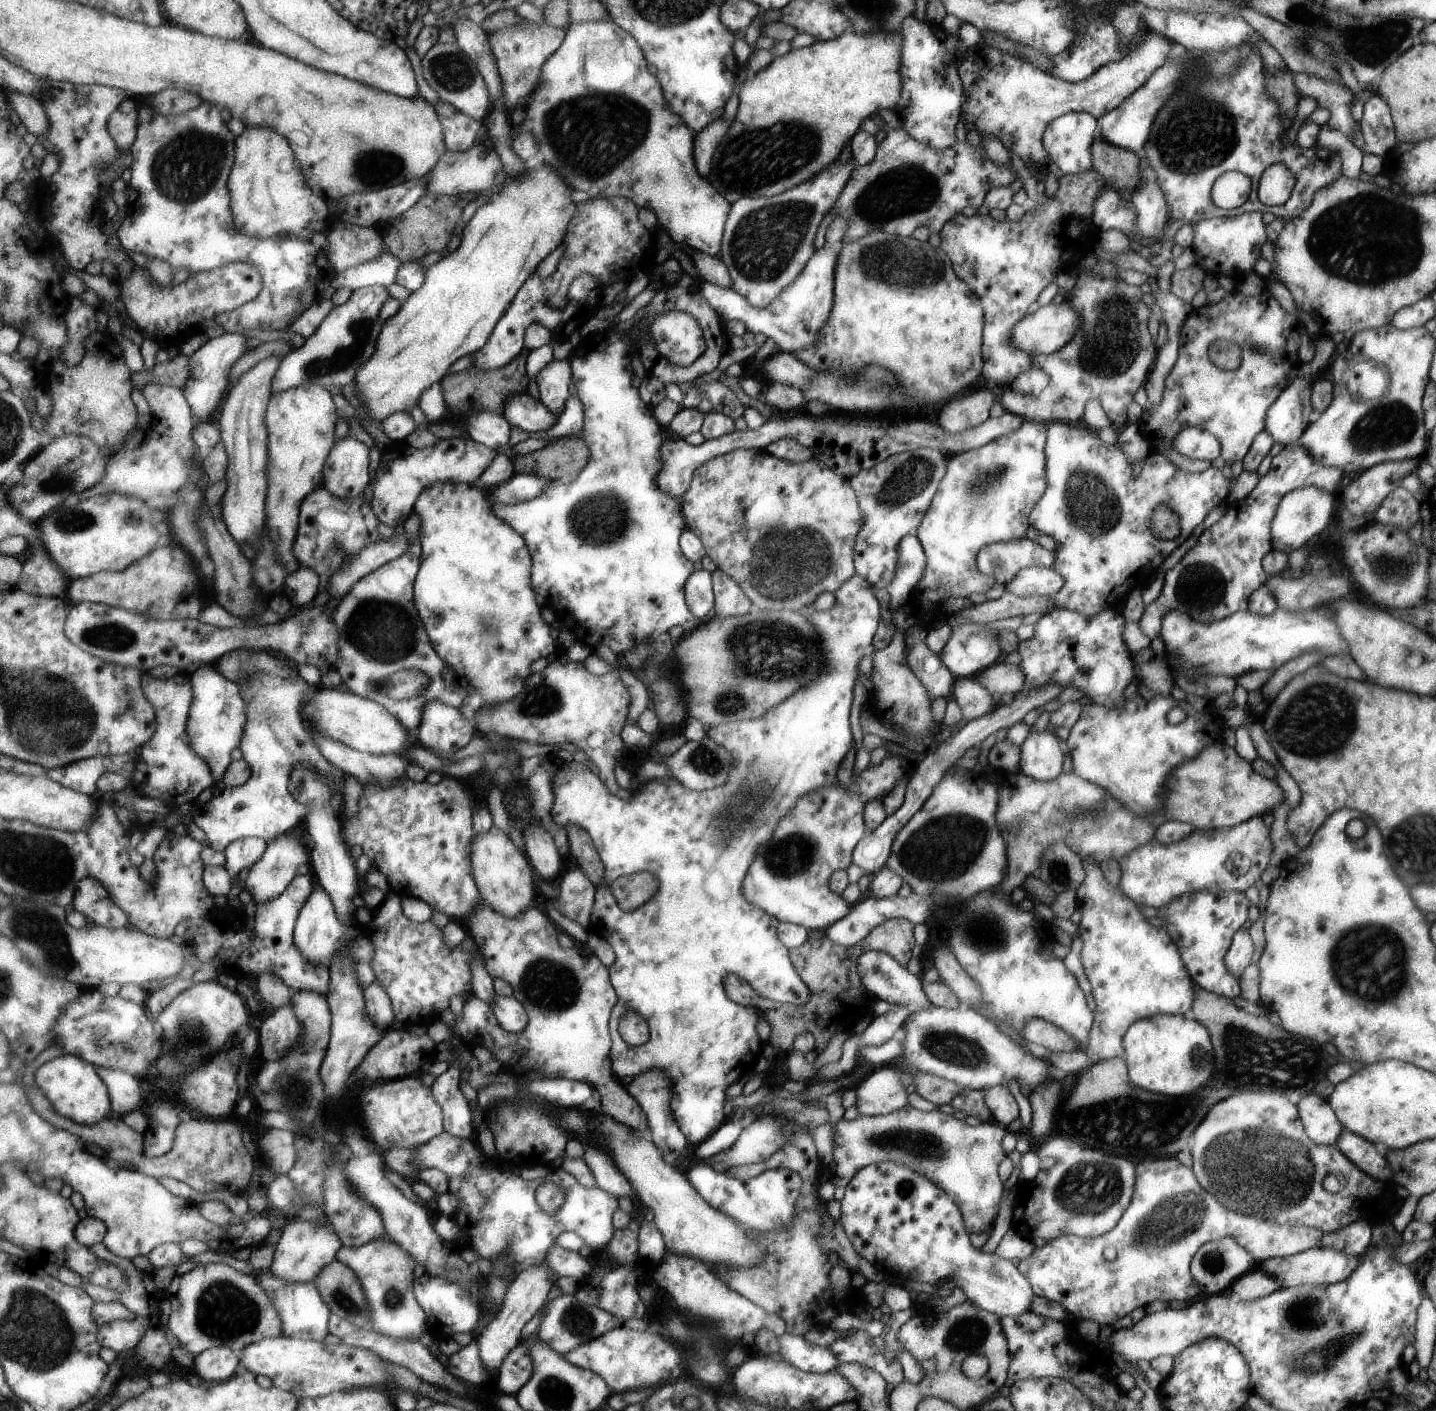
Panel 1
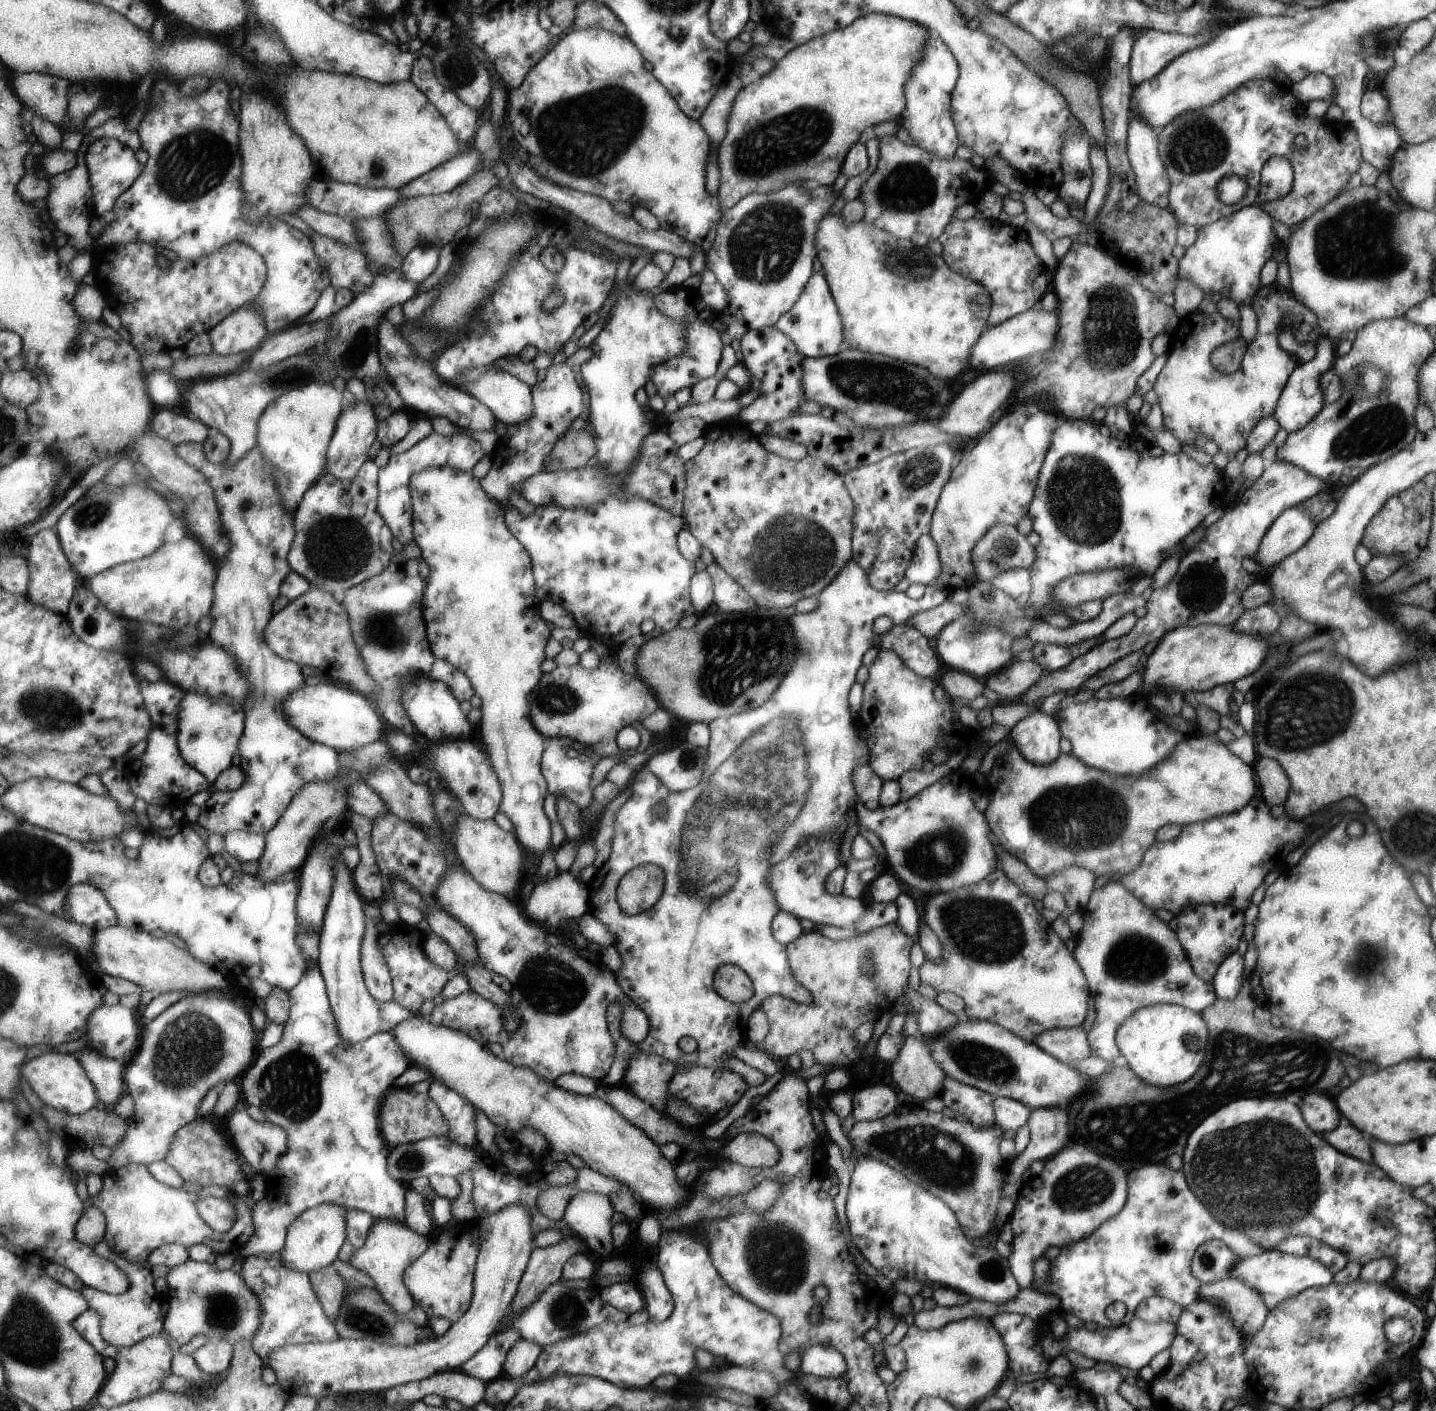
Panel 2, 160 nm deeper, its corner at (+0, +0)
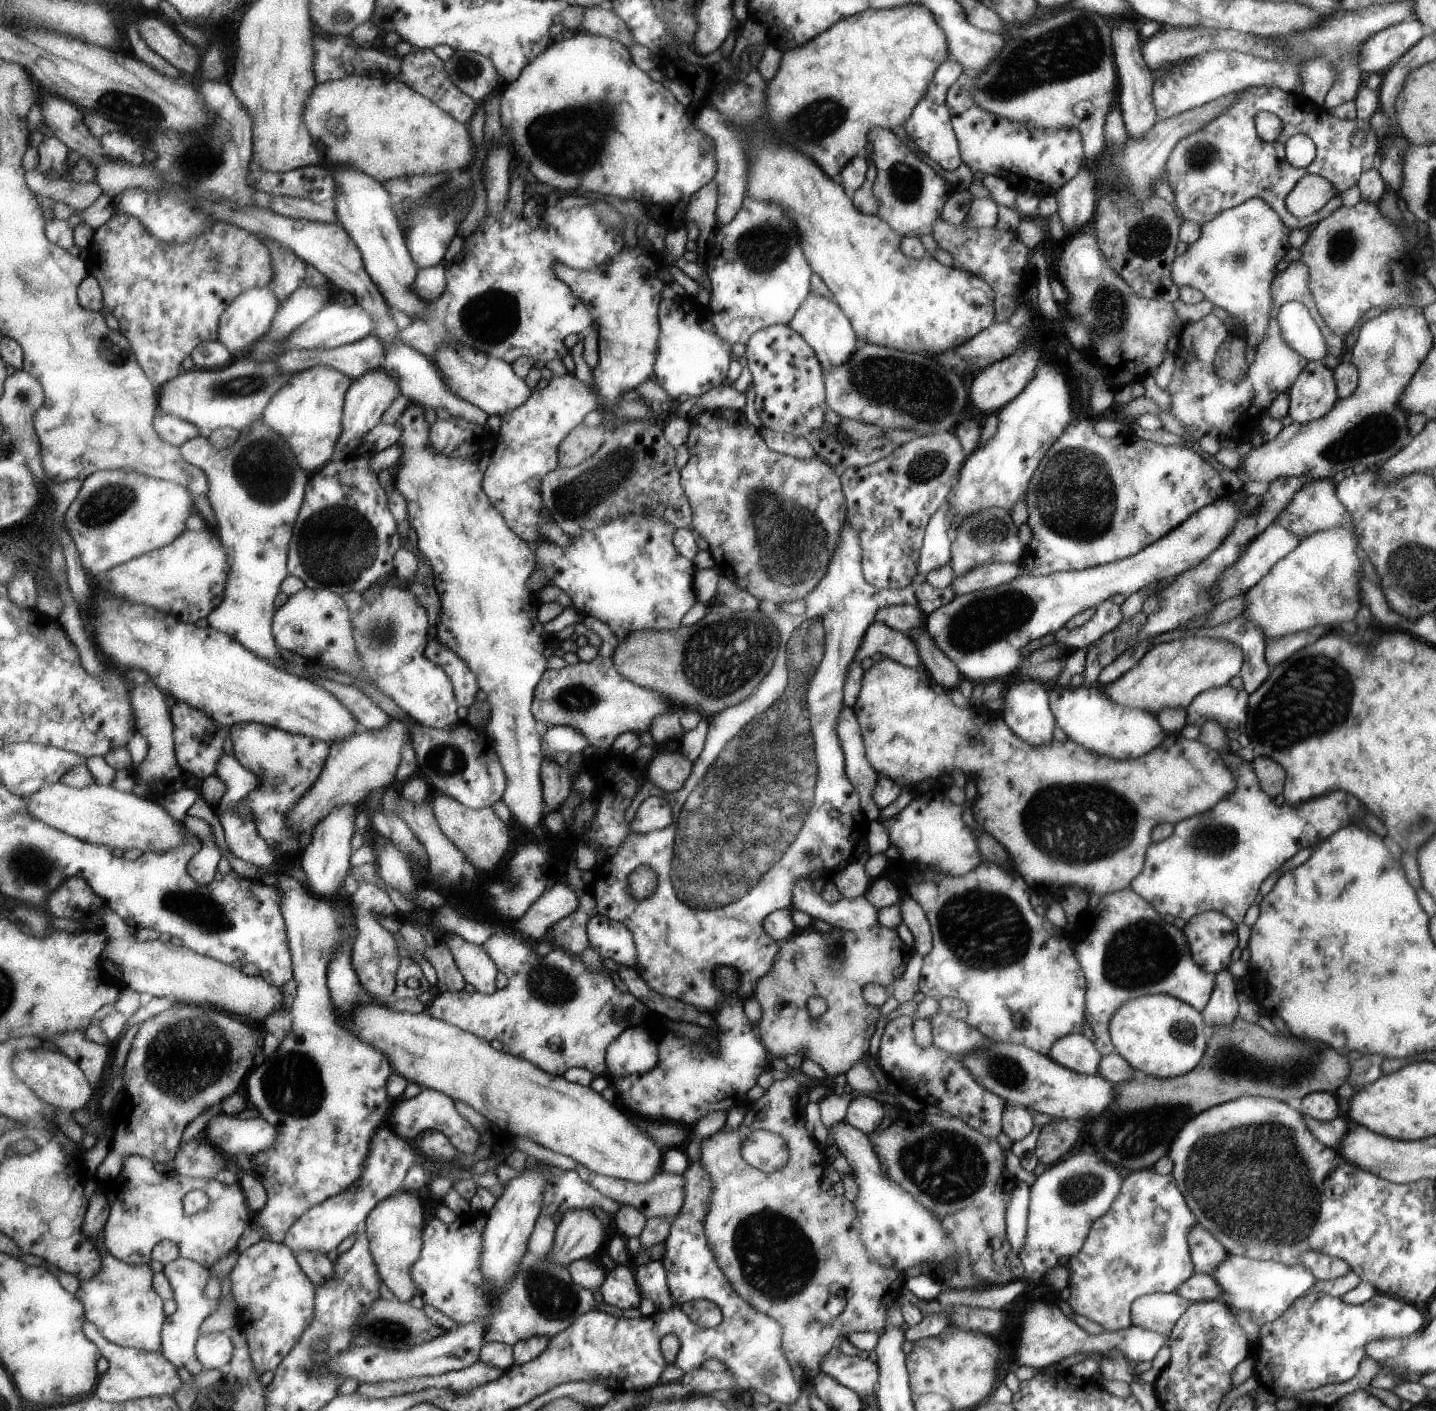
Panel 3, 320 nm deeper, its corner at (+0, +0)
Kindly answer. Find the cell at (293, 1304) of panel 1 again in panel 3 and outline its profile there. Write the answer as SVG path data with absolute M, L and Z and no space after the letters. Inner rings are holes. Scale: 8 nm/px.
M261 1239L240 1252L229 1279L231 1294L236 1297L237 1324L245 1329L256 1371L262 1376L263 1373L274 1371L282 1364L306 1328L313 1322L317 1286L307 1276L290 1246L269 1239Z

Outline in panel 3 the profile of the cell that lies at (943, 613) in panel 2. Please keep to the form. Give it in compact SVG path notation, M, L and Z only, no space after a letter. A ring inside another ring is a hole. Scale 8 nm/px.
M898 604L884 606L874 614L877 622L882 622L885 626L903 634L908 634L912 628L924 628L924 618L917 606L910 604Z

